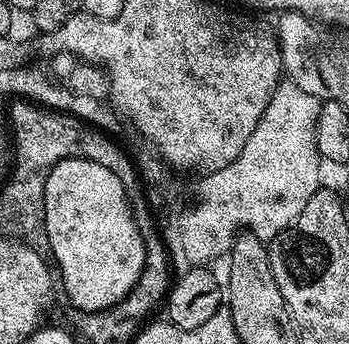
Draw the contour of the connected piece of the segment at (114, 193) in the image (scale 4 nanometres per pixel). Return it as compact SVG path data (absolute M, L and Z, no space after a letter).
M66 159L57 164L45 181L44 221L59 278L64 281L66 302L72 303L76 312L99 312L126 298L146 265L145 245L121 181L105 165L88 159Z

